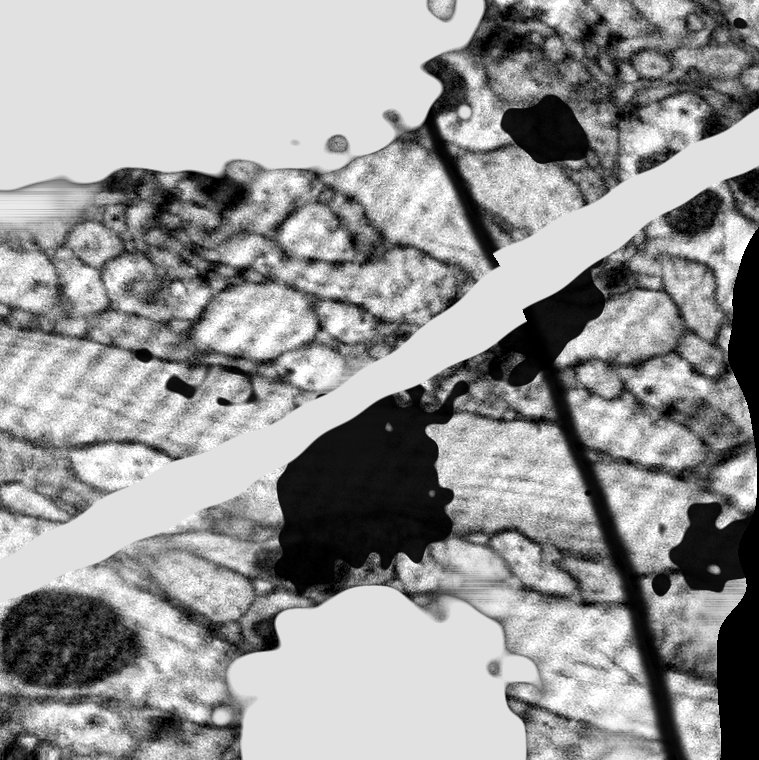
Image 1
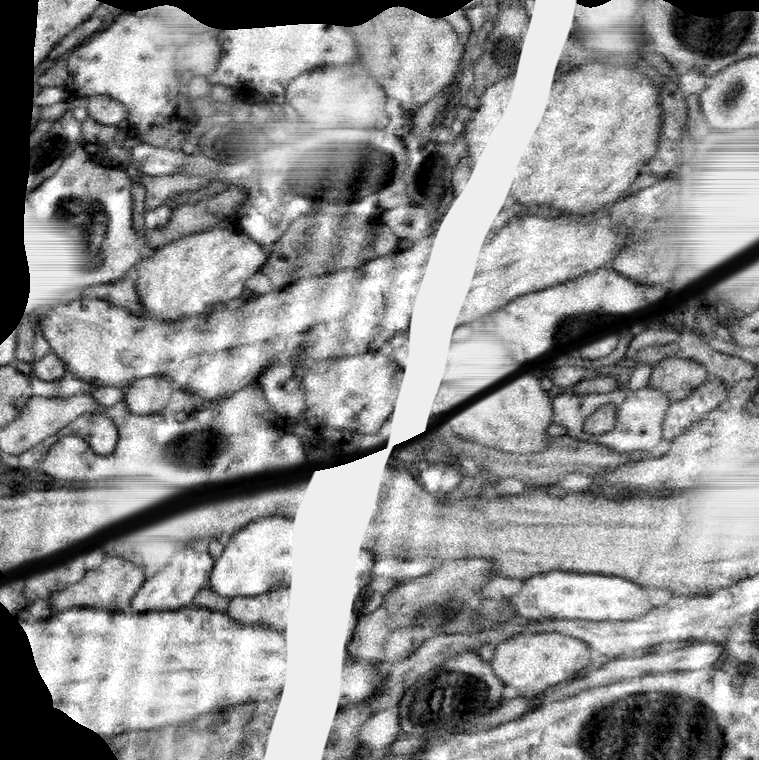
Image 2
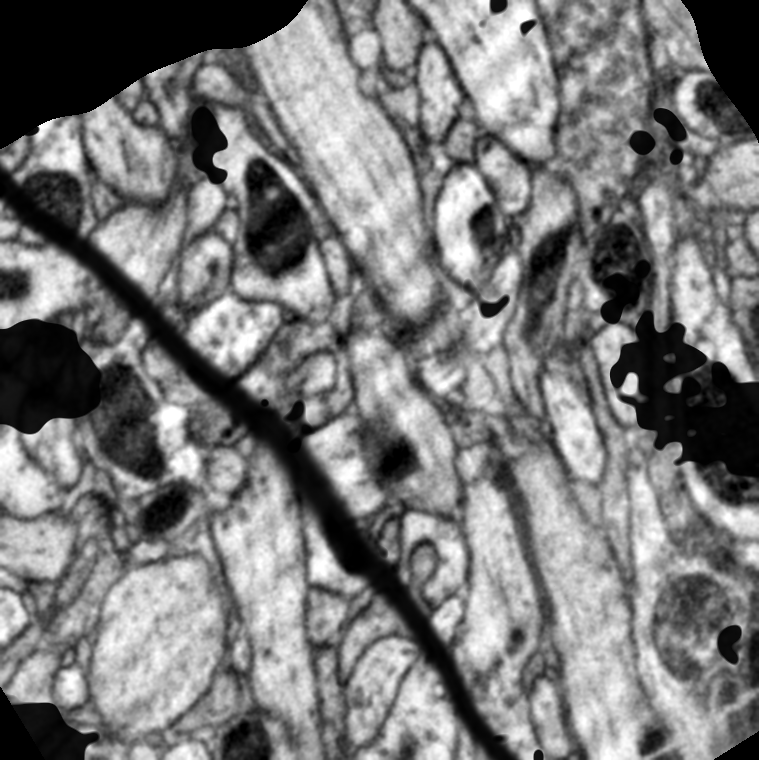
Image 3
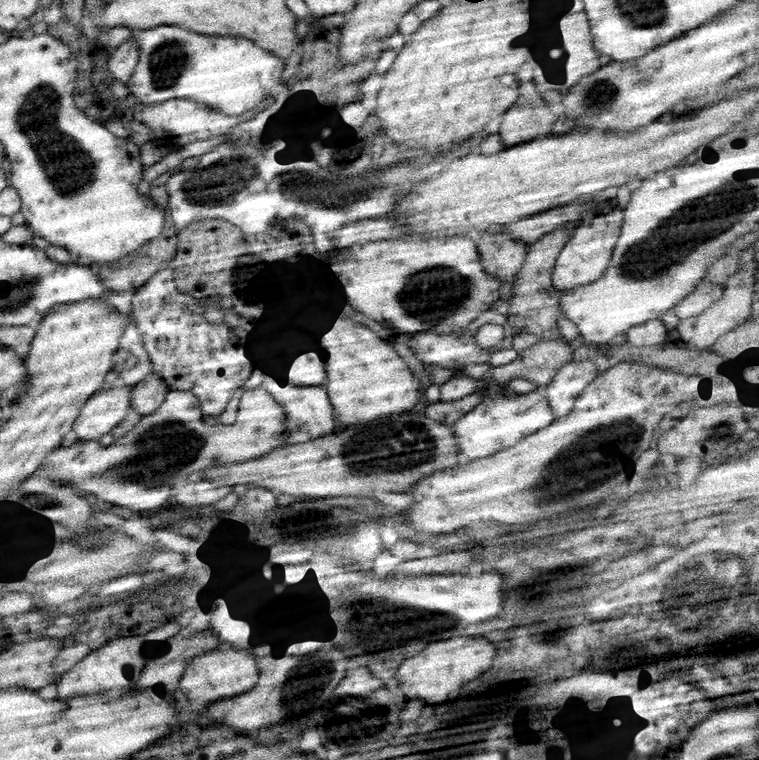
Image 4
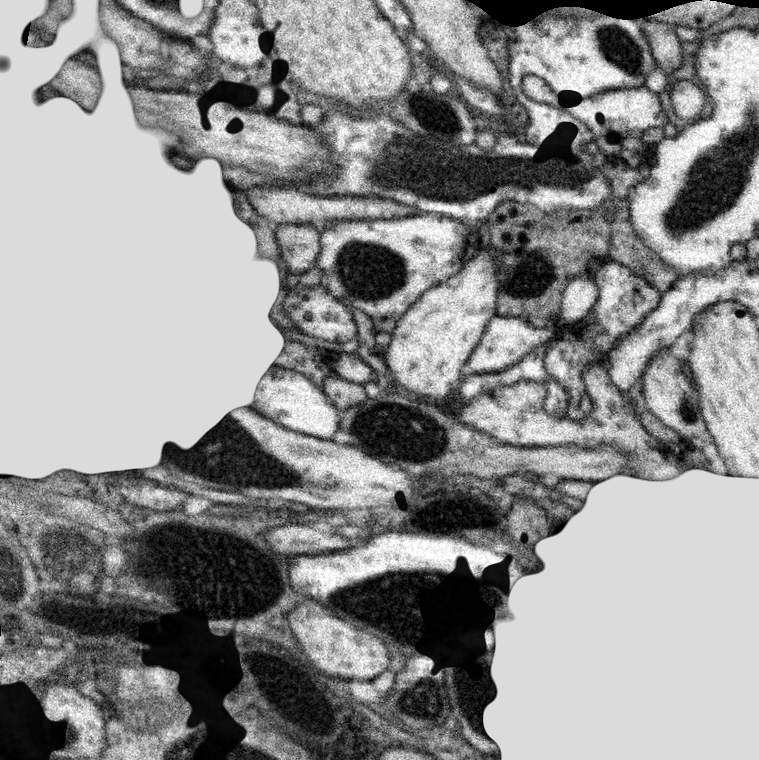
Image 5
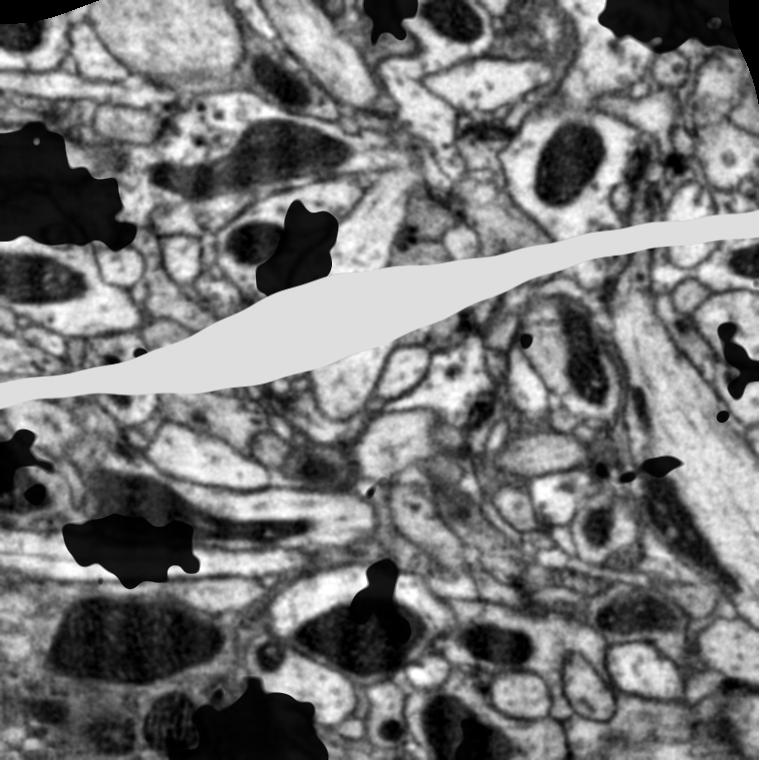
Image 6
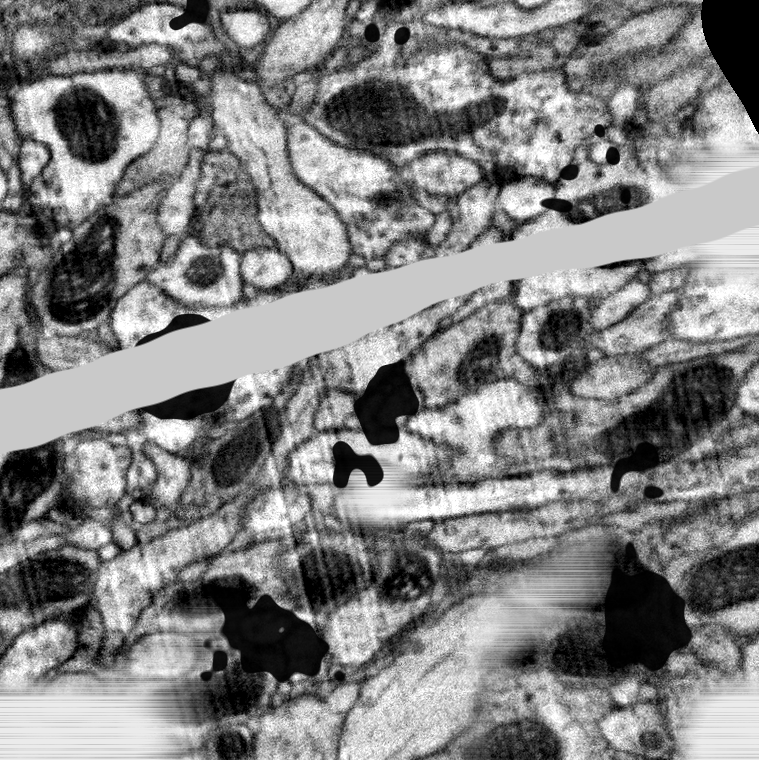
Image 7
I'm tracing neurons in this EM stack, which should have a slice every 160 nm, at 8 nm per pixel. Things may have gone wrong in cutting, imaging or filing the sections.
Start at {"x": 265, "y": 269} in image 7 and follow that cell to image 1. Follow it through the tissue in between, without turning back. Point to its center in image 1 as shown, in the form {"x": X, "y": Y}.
{"x": 313, "y": 233}

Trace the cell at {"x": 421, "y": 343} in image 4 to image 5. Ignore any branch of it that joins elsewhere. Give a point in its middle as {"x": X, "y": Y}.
{"x": 320, "y": 315}

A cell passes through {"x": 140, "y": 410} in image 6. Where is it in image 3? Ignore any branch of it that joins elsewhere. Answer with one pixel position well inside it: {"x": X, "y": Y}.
{"x": 441, "y": 623}

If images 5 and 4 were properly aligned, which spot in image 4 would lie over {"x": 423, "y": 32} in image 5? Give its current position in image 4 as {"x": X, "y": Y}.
{"x": 378, "y": 51}

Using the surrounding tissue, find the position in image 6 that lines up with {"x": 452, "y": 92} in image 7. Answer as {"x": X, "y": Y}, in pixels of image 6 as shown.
{"x": 199, "y": 148}

